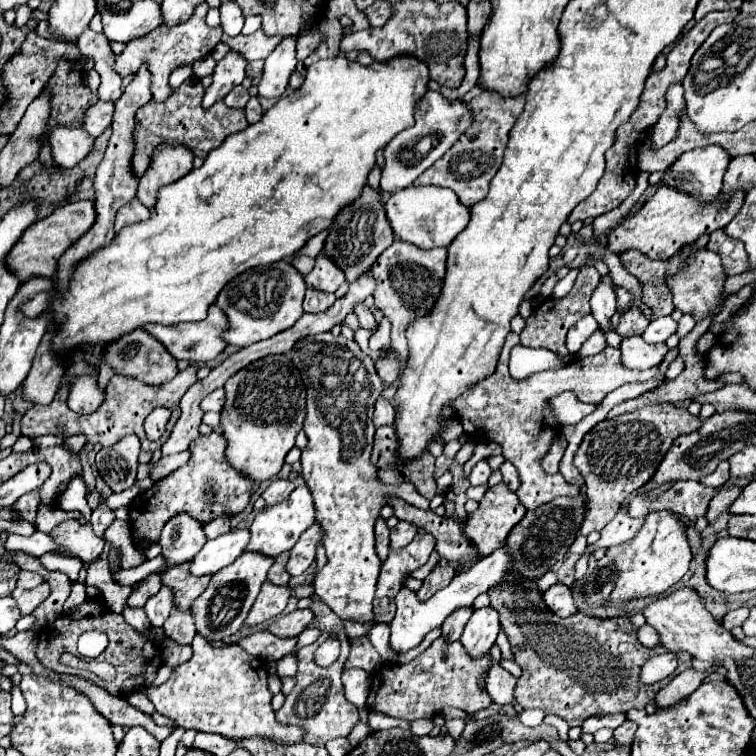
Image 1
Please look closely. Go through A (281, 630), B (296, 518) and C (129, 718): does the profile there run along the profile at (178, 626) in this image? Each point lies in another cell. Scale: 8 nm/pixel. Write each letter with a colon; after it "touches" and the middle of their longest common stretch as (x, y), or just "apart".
A: apart
B: apart
C: apart

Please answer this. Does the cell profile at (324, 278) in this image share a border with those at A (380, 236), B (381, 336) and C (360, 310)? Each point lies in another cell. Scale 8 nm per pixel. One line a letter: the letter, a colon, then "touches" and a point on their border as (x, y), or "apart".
A: touches (335, 264)
B: apart
C: apart

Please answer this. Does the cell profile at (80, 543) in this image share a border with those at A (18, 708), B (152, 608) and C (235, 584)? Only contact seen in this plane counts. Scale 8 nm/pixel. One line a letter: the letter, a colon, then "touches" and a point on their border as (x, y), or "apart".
A: apart
B: apart
C: apart

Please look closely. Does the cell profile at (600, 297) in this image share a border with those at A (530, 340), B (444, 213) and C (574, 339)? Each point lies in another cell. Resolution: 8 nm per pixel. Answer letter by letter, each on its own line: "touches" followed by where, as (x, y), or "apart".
A: touches (592, 293)
B: apart
C: touches (595, 320)

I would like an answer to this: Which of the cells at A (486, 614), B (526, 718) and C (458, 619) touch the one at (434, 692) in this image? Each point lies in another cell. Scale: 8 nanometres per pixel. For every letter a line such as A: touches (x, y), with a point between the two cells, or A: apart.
A: touches (469, 654)
B: apart
C: touches (448, 642)

